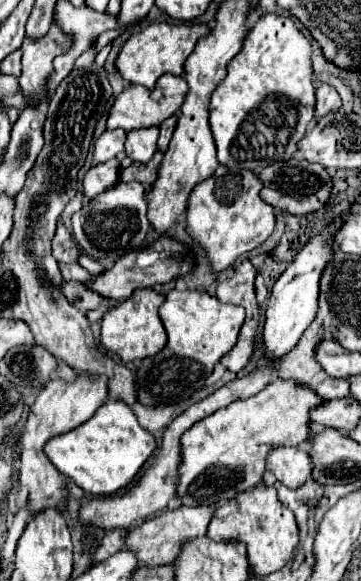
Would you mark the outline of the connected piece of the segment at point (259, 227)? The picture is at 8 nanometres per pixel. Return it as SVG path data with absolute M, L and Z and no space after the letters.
M221 165L209 179L193 187L187 207L187 231L207 251L215 271L229 269L233 261L259 247L275 229L273 207L259 197L263 181L249 169L231 169Z

